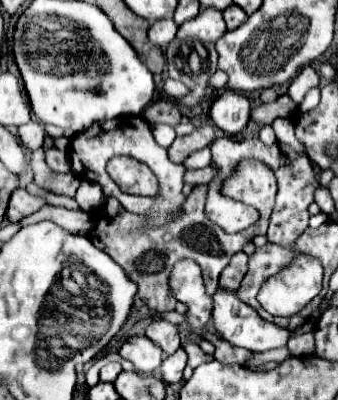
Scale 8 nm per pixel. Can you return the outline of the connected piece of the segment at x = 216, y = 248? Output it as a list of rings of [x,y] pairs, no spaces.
[[[205,185],[195,187],[191,195],[185,199],[181,209],[173,213],[173,219],[159,229],[145,229],[145,217],[137,213],[125,211],[117,199],[107,199],[105,207],[95,213],[95,229],[89,231],[89,239],[101,251],[105,251],[117,265],[123,267],[125,275],[137,283],[137,297],[149,305],[153,311],[173,311],[175,299],[169,293],[169,285],[165,285],[165,277],[169,277],[169,269],[173,269],[177,259],[193,259],[203,269],[203,281],[207,295],[217,291],[217,281],[221,271],[227,267],[231,255],[241,251],[251,237],[265,235],[267,225],[251,225],[239,233],[225,233],[221,227],[211,223],[203,211],[205,205]]]

